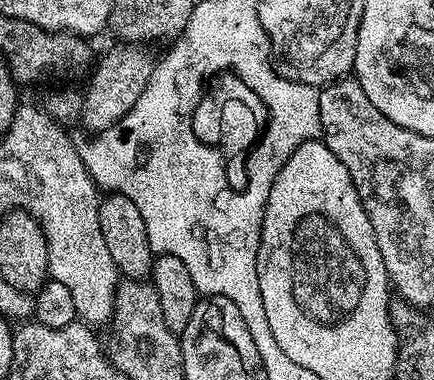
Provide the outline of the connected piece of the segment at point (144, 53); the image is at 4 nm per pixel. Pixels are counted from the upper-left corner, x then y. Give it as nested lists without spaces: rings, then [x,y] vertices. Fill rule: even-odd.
[[[129,42],[115,43],[115,48],[110,48],[98,60],[98,66],[90,76],[90,85],[84,88],[82,101],[81,127],[86,127],[90,134],[106,132],[128,112],[132,106],[136,106],[136,98],[144,94],[144,86],[148,86],[148,78],[152,74],[156,63],[155,57],[150,57],[149,47]]]

